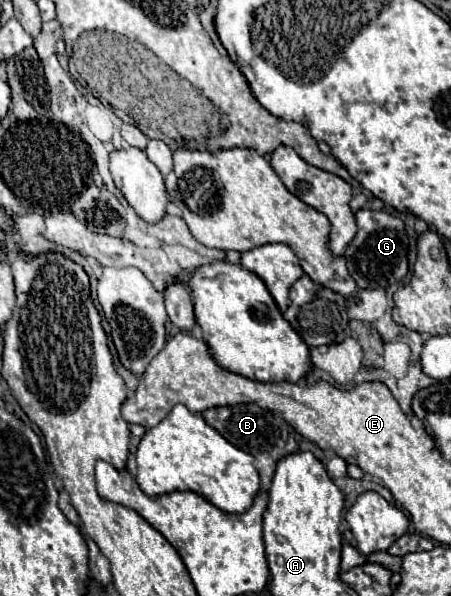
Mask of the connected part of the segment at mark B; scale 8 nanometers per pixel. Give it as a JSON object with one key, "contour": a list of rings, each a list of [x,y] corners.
{"contour":[[[239,403],[239,405],[225,405],[225,407],[213,407],[201,413],[203,419],[217,429],[229,443],[235,447],[243,449],[245,453],[257,455],[261,451],[271,451],[275,443],[279,441],[279,427],[281,427],[281,417],[273,411],[261,409],[257,403]]]}

